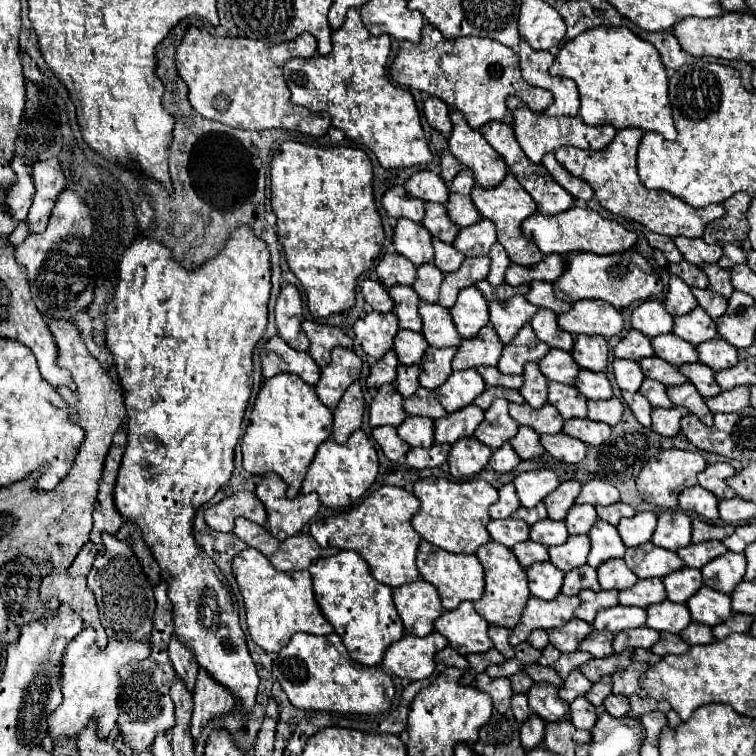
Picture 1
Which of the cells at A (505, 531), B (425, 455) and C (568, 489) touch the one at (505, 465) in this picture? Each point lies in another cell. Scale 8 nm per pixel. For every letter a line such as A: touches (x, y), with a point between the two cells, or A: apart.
A: apart
B: apart
C: apart

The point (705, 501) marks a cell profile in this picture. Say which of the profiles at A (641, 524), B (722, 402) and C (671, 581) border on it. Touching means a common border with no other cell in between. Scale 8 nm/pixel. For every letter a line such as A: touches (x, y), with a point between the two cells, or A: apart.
A: apart
B: apart
C: apart

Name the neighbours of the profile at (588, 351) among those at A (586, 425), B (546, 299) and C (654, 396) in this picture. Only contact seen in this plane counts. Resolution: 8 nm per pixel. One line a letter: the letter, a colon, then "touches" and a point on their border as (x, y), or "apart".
A: apart
B: apart
C: apart

